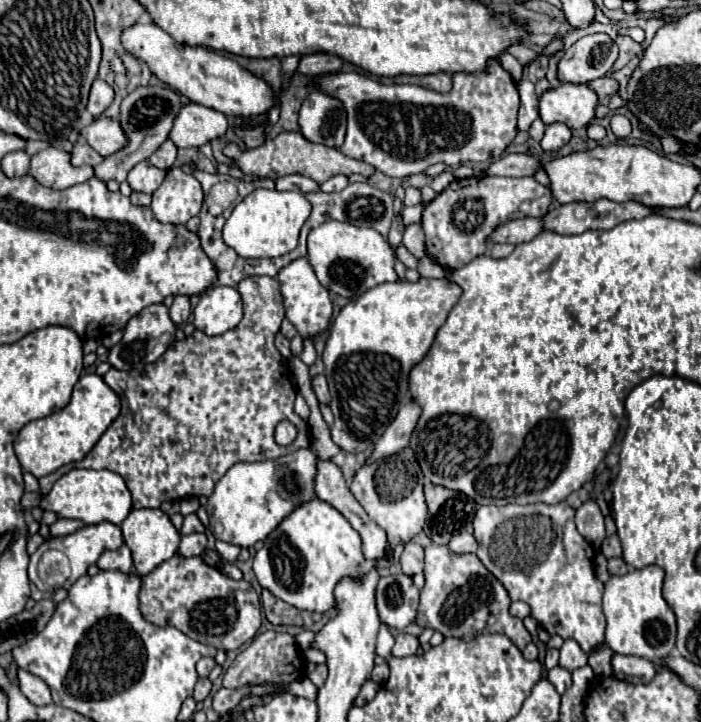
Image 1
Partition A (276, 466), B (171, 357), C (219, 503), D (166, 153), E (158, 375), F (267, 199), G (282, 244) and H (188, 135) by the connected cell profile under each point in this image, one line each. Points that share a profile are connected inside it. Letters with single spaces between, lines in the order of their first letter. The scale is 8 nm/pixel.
A C
B E
D
F G
H

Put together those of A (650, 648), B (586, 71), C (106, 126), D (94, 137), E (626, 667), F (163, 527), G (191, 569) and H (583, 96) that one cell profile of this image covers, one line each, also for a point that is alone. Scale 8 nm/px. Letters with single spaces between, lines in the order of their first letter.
A
B
C D
E
F
G
H

